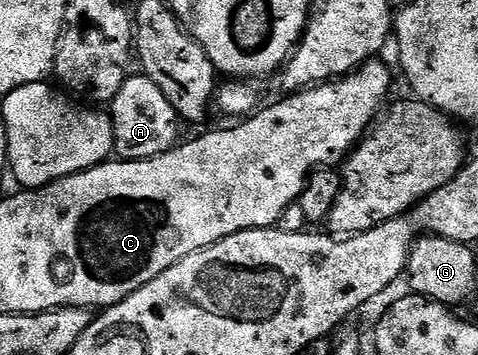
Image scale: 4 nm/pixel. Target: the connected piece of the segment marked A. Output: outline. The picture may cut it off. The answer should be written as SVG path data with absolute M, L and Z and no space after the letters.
M142 74L128 75L121 90L117 90L109 105L109 123L115 139L114 155L121 160L144 160L157 154L165 154L176 147L180 139L180 121L175 115L173 106L165 94L161 94L161 86L156 86L148 76Z

